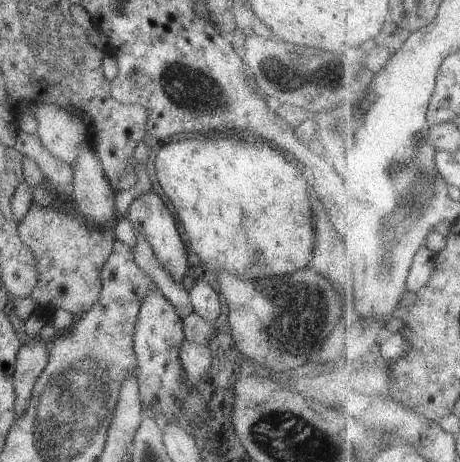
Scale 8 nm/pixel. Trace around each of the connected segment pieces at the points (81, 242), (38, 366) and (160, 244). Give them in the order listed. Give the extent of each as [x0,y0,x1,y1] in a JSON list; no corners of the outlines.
[[17,206,116,316],[12,337,49,420],[126,190,187,282]]

